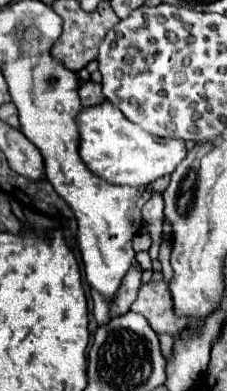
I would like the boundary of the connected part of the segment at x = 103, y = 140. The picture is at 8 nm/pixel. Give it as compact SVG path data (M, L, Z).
M112 103L84 109L78 115L78 125L82 161L90 171L114 185L150 185L164 175L172 175L178 163L182 163L182 159L186 157L186 145L182 139L160 137L138 123L130 123Z

